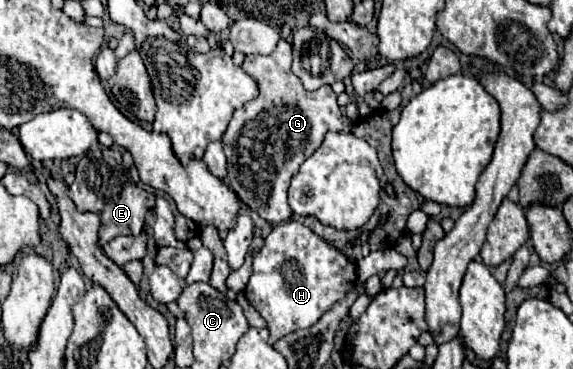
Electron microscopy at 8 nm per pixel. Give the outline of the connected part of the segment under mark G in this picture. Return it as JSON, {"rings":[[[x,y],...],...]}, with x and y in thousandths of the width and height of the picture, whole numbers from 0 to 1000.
{"rings":[[[487,108],[483,130],[466,152],[431,152],[424,168],[424,190],[449,211],[452,260],[435,271],[421,293],[407,304],[396,358],[389,363],[389,401],[396,423],[396,488],[400,504],[421,531],[424,547],[435,553],[442,575],[469,602],[497,602],[508,591],[508,558],[501,547],[501,509],[508,477],[522,461],[522,450],[557,401],[571,352],[595,352],[595,298],[588,287],[588,255],[578,233],[560,233],[550,249],[532,244],[525,217],[508,195],[508,119]]]}

